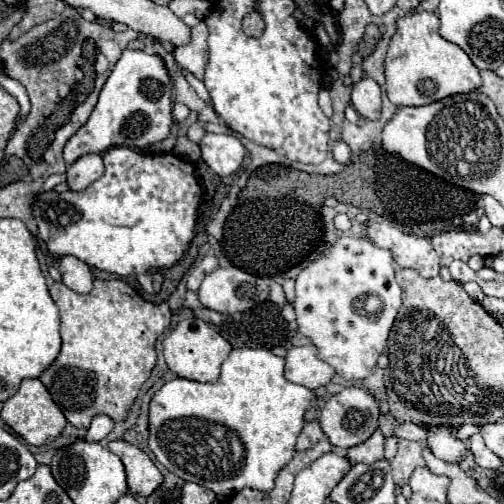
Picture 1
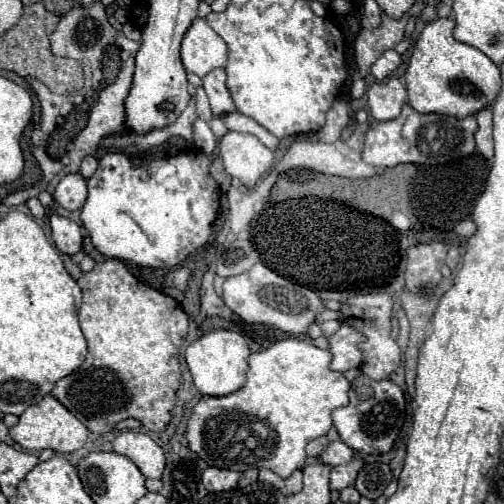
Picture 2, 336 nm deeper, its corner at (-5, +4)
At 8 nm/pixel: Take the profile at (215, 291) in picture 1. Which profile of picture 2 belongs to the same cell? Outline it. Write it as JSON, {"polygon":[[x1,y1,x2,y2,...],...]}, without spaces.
{"polygon":[[257,263,251,271,243,275,229,277,223,285,223,299,227,307,239,315,247,323,259,323,259,325,273,325,285,333,291,335,303,335,307,333,307,327,315,323,317,313,325,309,323,301,313,289,307,289,303,285,291,283,289,279,277,275,267,265]]}

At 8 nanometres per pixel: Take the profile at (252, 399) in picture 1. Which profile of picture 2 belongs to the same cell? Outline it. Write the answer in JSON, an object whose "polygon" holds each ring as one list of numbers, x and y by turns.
{"polygon":[[297,337,251,353,247,383,239,391,227,397,203,397,195,405,187,427,191,449,213,467,233,471,267,467,279,477,289,477,305,465,305,445,333,427,331,411,349,403,351,383,329,367,331,359,329,351]]}

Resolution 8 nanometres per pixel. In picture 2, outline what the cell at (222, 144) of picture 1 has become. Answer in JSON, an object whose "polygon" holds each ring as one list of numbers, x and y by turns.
{"polygon":[[229,131,219,141,219,155,225,171,231,177,241,179,245,187,253,187,255,181,273,165,275,155,255,135]]}

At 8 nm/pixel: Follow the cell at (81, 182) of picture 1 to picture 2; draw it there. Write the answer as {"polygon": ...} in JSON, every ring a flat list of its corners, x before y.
{"polygon":[[79,173,65,175,53,191,55,203,65,207,67,211,77,211,85,205,87,199,87,181]]}

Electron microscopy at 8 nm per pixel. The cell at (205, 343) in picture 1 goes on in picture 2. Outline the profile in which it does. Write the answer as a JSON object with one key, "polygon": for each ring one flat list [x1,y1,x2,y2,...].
{"polygon":[[225,329,209,331,185,349,185,361,193,375,193,383,197,391,205,397,223,397,241,389,245,385,245,373,249,369,247,365,249,355,251,353,249,353,249,345,245,337,235,331,225,331]]}

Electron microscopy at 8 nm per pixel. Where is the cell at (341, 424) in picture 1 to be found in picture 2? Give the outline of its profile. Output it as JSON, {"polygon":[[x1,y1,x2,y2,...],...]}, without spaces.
{"polygon":[[359,375,351,383,349,399,351,401,347,407,339,407,333,411,333,423,341,439,357,453,371,453,371,455,387,453,393,447,405,423,405,395,401,387,389,379,375,381,369,379,367,375]]}

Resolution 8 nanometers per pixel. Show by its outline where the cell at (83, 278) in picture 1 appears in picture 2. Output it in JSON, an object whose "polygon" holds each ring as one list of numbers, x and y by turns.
{"polygon":[[53,213,49,217,49,223,51,223,51,237,53,237,59,251,63,251,67,255,75,255,77,251,81,251,83,235,81,235,81,229,75,221]]}

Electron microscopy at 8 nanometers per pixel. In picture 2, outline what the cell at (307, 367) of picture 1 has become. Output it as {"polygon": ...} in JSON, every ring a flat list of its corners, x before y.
{"polygon":[[343,323,341,329,329,337,329,351,333,355,331,369,333,371,347,371,353,367,361,367,363,353,359,349,359,343,363,343,365,337,355,329,349,327,349,323]]}

